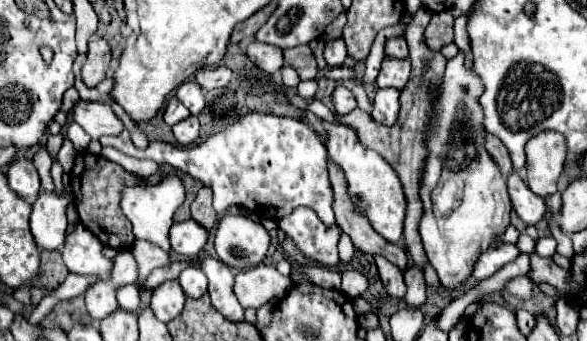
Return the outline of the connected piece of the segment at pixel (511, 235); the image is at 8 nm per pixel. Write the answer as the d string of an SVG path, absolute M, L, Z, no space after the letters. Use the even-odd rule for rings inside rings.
M510 224L507 227L506 231L493 241L491 247L495 249L503 243L516 243L519 238L519 234L520 233L518 232L518 230L512 224Z

